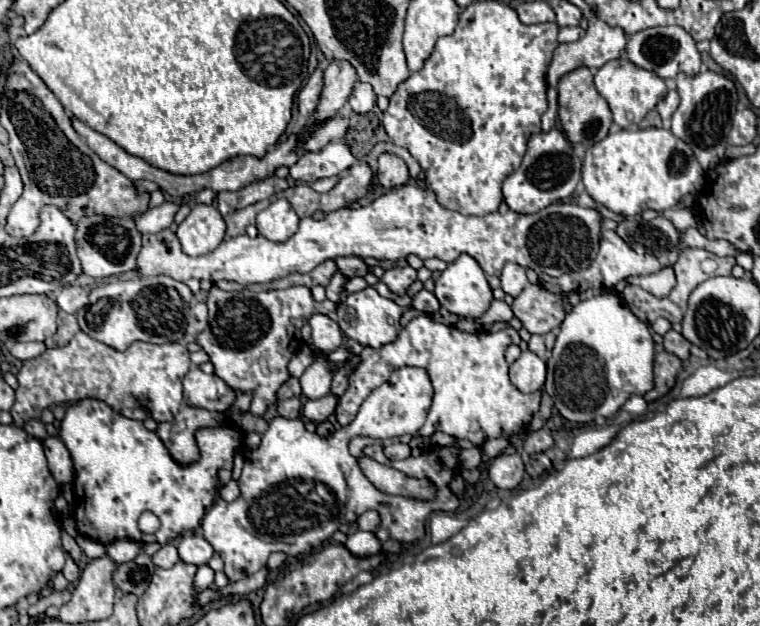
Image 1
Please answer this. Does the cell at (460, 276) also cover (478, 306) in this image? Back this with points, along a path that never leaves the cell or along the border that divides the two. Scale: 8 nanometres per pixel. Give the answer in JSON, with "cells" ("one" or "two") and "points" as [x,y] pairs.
{"cells":"one","points":[[468,291]]}

